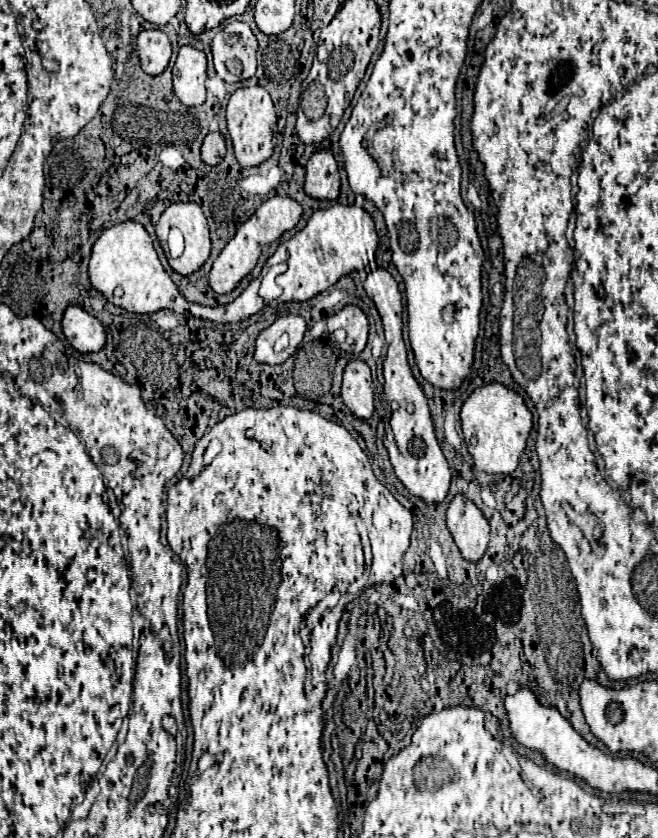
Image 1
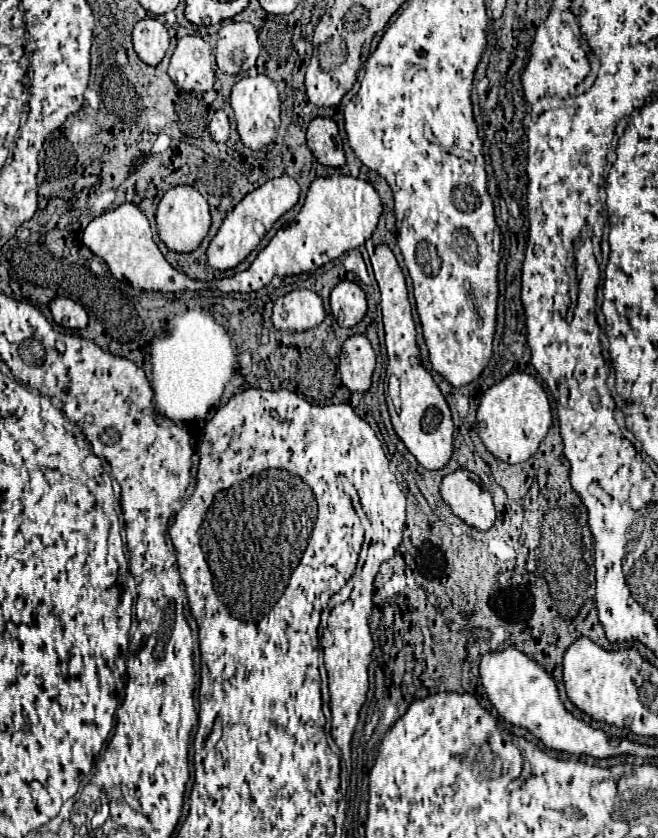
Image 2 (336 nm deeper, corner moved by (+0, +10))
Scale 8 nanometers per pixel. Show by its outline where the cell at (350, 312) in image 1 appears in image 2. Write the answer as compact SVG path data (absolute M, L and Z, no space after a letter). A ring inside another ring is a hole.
M340 282L330 294L330 310L342 328L354 328L366 314L366 294L354 282Z

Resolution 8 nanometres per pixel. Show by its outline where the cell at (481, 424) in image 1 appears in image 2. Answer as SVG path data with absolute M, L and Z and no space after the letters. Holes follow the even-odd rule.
M514 372L504 380L490 386L482 398L476 412L476 432L480 434L484 446L502 462L520 464L528 460L544 440L548 428L552 424L550 404L544 388L536 382L536 378Z

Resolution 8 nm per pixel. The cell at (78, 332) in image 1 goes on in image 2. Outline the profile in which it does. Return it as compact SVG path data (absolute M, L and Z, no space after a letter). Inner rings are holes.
M54 298L50 302L50 312L54 322L66 330L82 330L88 326L86 310L70 298Z

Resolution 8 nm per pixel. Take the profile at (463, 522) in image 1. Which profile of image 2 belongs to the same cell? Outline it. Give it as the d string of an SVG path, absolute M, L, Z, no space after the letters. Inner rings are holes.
M456 470L452 474L446 474L440 486L440 494L444 502L452 508L452 512L468 526L482 532L492 528L496 520L492 496L482 486L482 482L468 470Z

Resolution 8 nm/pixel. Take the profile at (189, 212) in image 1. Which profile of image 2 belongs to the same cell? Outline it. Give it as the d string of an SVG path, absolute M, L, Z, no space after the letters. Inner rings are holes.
M192 186L170 188L158 204L156 228L158 228L160 240L166 244L168 250L184 252L184 254L196 250L210 230L210 210L208 210L206 198Z

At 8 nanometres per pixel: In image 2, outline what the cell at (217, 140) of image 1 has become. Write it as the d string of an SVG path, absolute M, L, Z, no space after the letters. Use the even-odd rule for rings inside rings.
M218 110L210 124L208 124L208 130L210 130L210 136L214 142L224 142L228 140L228 132L230 132L230 122L228 122L228 116L224 110Z

